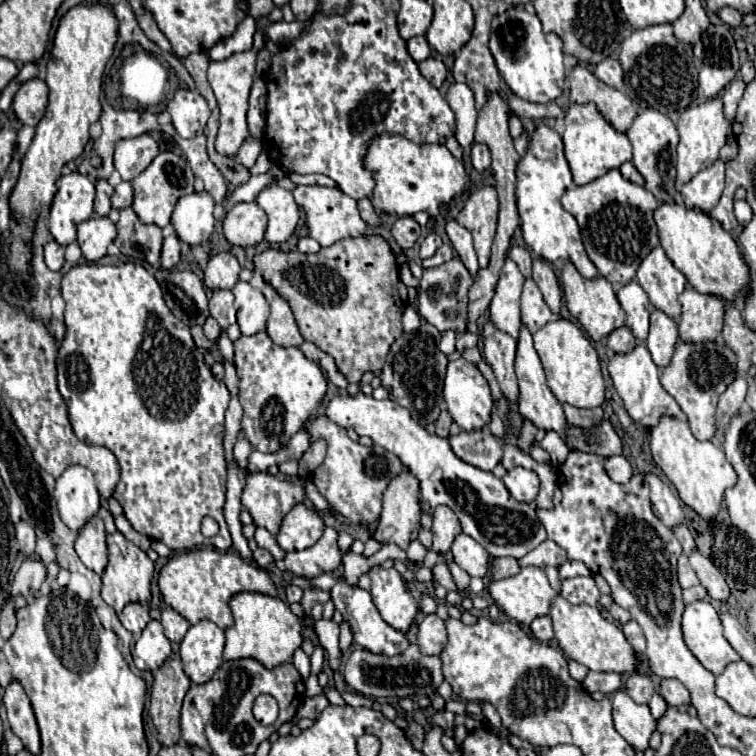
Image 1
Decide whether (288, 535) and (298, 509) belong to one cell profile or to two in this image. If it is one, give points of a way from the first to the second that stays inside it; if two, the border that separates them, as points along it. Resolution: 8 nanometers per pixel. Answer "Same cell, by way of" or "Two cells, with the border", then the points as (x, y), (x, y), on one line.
Same cell, by way of (296, 522)

